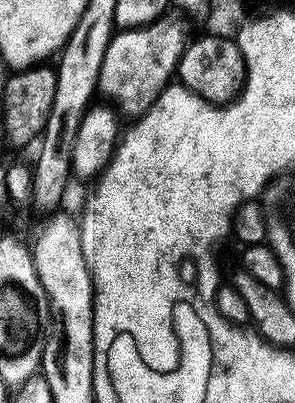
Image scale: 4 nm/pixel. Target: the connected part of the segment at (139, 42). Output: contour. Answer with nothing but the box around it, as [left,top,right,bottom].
[98,19,186,117]

